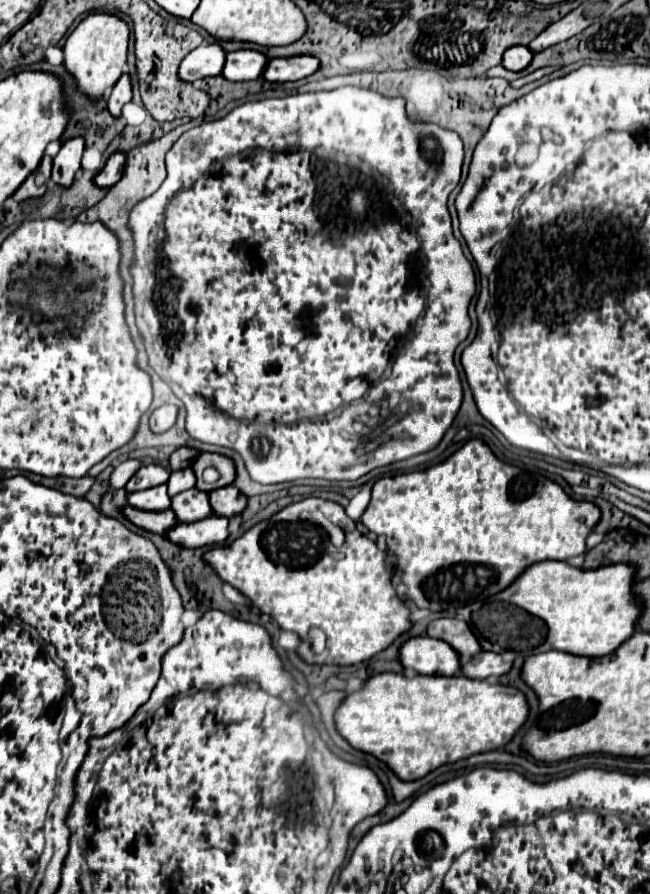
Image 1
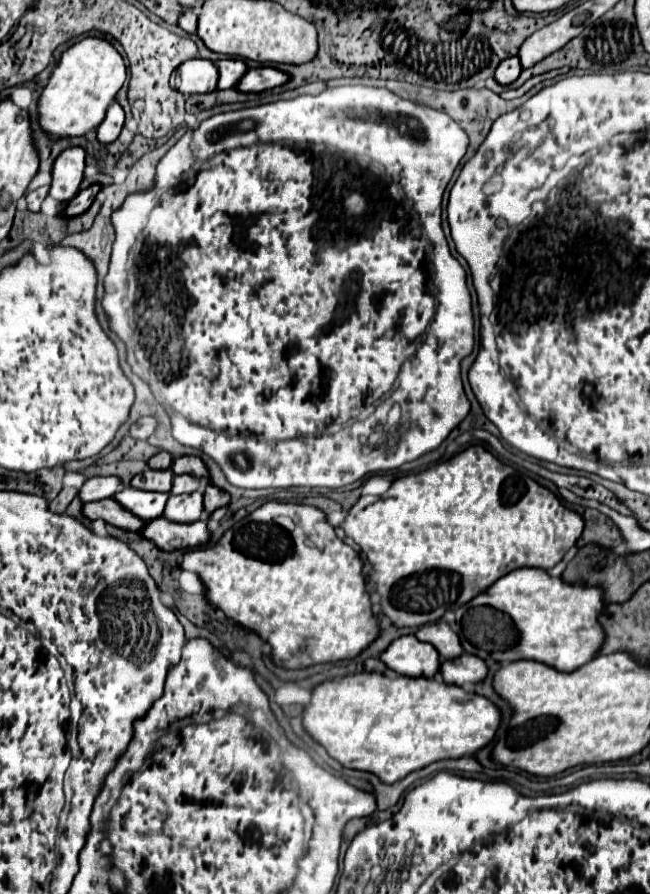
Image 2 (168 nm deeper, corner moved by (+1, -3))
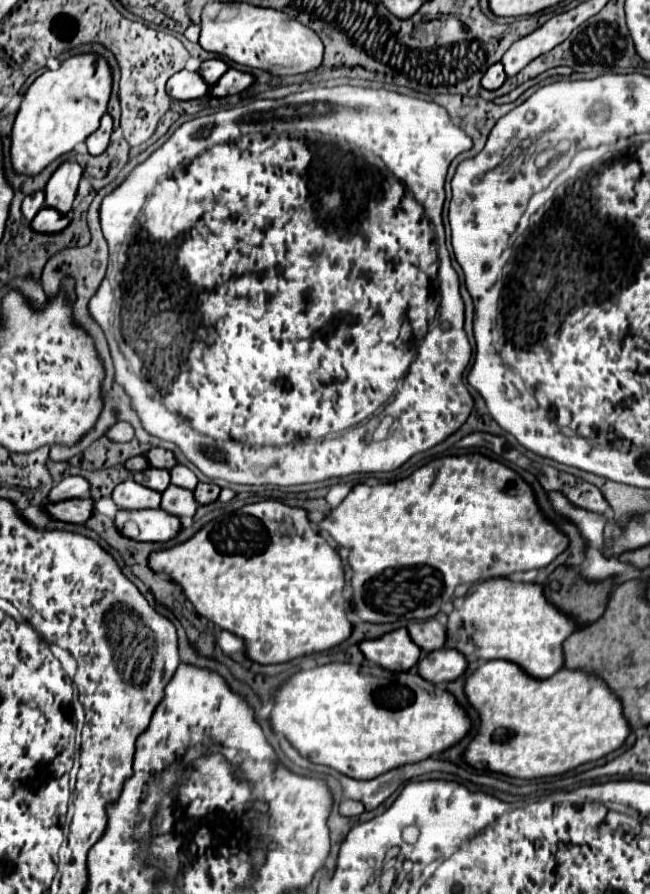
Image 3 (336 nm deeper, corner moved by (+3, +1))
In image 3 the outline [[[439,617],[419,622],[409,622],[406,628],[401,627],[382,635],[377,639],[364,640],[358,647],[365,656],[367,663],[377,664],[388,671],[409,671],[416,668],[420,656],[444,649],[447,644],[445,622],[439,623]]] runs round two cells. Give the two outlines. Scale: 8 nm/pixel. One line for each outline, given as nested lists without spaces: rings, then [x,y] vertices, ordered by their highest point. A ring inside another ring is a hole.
[[[439,617],[419,622],[409,622],[406,627],[409,636],[420,647],[423,654],[444,649],[447,644],[447,629],[445,622],[439,623]]]
[[[401,627],[377,639],[364,640],[358,645],[367,663],[377,664],[388,671],[409,671],[416,668],[422,650],[413,642],[407,628]]]

